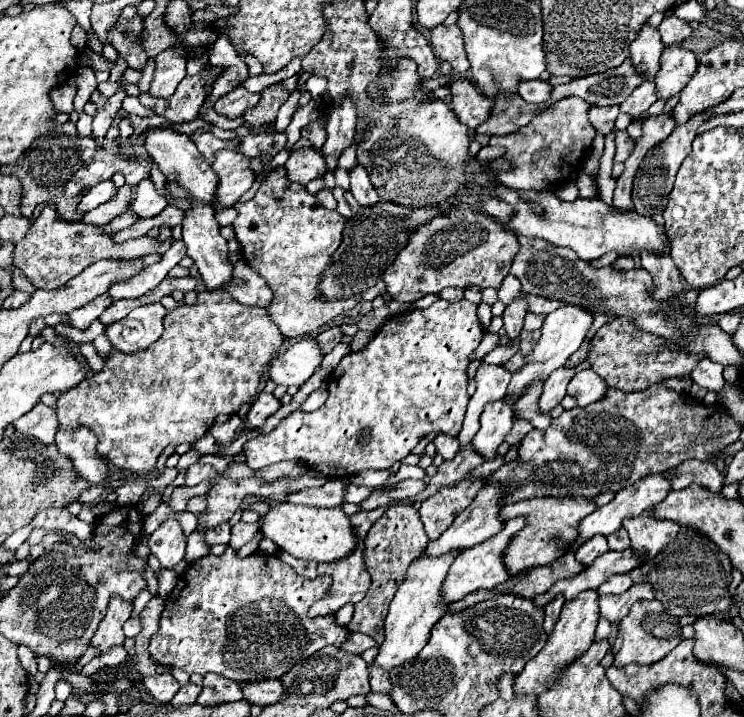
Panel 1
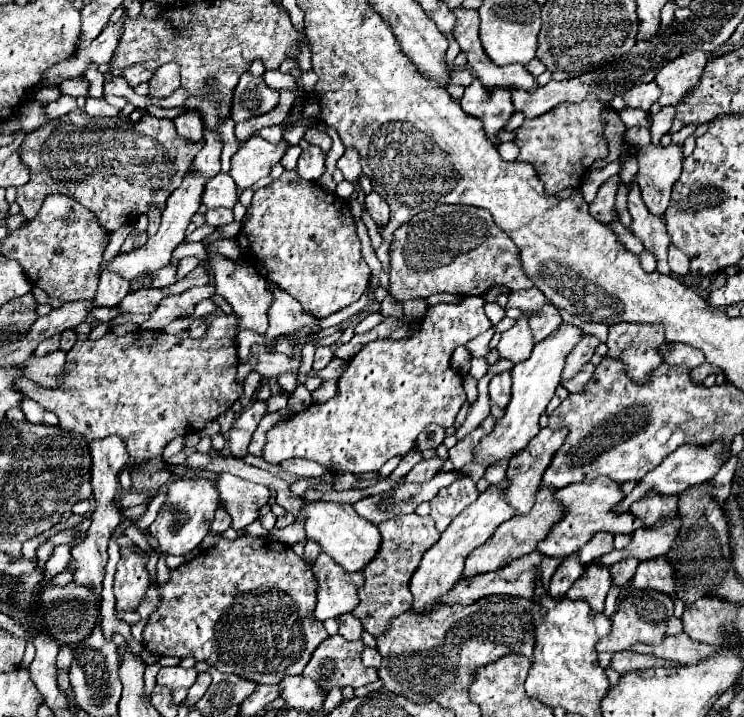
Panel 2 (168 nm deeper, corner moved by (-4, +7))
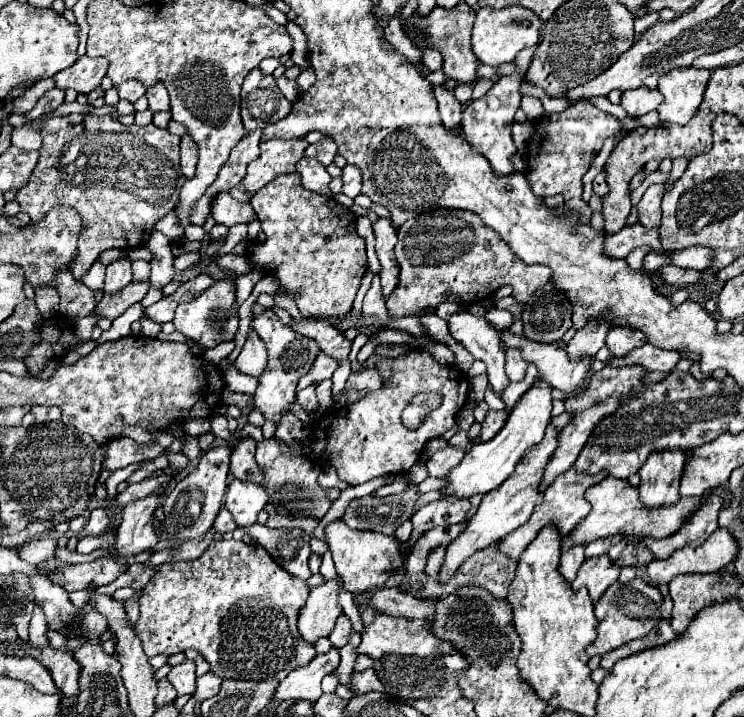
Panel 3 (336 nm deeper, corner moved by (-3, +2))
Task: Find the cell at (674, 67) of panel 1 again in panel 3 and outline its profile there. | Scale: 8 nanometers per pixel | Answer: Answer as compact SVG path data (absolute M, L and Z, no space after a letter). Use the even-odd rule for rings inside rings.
M680 67L678 71L662 75L658 83L658 91L664 95L664 101L658 107L660 121L686 125L702 103L708 77L708 69L696 67Z

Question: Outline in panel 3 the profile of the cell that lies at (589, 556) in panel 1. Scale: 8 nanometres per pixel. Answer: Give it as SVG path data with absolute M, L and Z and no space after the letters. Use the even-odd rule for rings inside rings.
M606 537L606 539L596 539L596 541L590 541L586 545L586 557L598 557L598 555L604 555L608 553L610 545L616 543L616 537Z

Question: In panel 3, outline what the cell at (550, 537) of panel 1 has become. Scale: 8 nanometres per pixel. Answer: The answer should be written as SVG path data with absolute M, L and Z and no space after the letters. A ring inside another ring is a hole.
M606 477L600 483L588 487L586 501L592 505L590 513L574 527L574 531L570 531L570 535L566 535L562 539L560 551L568 551L574 545L586 545L600 537L612 537L616 533L624 535L624 537L634 537L634 539L646 539L646 537L664 539L668 535L676 533L682 527L682 523L686 521L686 517L690 515L690 511L698 505L698 497L680 497L680 501L674 505L646 509L646 507L642 507L642 503L638 499L638 489L634 489L628 481L614 479L614 477Z

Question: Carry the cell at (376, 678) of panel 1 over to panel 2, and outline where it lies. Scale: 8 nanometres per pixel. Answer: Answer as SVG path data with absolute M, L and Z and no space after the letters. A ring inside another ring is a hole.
M365 648L361 652L361 660L365 666L373 666L373 668L379 668L379 662L381 662L381 654L375 650L375 648Z

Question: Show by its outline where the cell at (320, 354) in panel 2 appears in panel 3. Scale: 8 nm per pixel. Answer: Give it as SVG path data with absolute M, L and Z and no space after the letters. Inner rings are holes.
M310 385L302 389L296 395L296 401L306 409L306 411L318 411L318 399L316 399L316 385Z

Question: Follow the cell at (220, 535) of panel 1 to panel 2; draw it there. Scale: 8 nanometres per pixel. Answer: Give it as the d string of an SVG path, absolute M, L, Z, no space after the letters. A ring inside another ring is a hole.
M219 508L219 510L215 512L215 520L213 520L213 524L211 524L211 532L223 534L229 526L231 526L231 516L229 516L223 508Z

